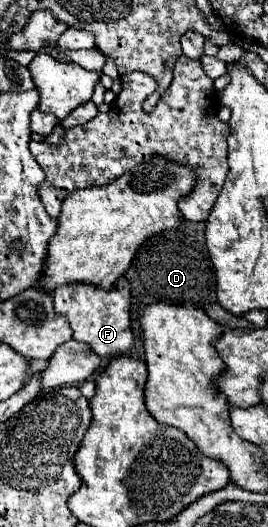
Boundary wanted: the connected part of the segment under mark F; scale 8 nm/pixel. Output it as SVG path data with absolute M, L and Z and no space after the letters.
M118 279L108 291L84 283L58 287L54 291L54 309L68 319L74 339L86 343L100 357L122 355L134 343L130 331L130 283L124 279Z

